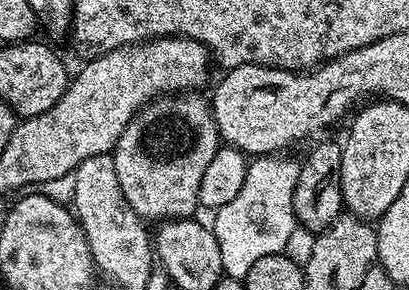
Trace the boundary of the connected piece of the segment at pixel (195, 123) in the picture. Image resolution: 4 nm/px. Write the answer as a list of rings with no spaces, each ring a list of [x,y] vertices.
[[[198,90],[179,92],[159,96],[138,109],[138,113],[124,126],[124,134],[116,142],[112,153],[116,162],[116,179],[120,181],[120,190],[124,190],[124,198],[128,198],[128,206],[136,210],[143,221],[161,222],[171,218],[190,218],[199,211],[198,195],[200,194],[200,178],[204,178],[204,170],[208,170],[208,162],[216,158],[220,147],[218,123],[209,99],[202,97]]]

